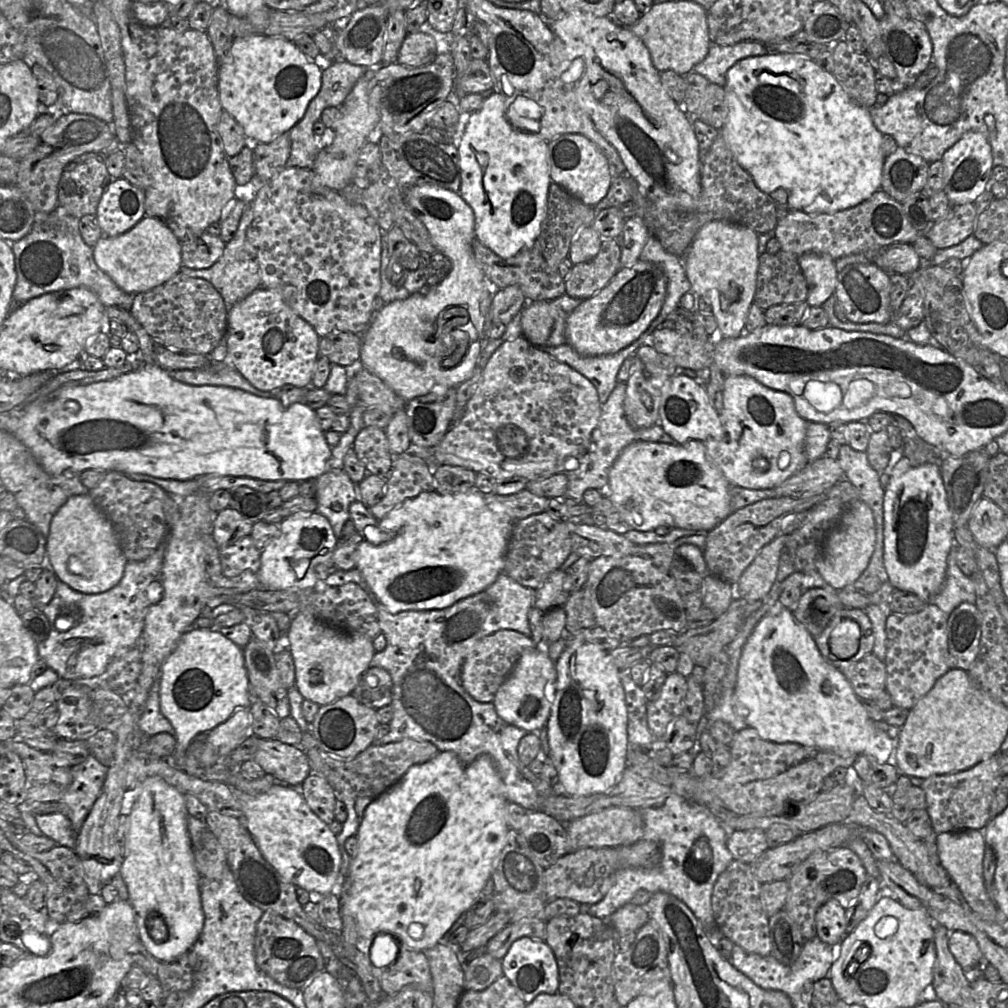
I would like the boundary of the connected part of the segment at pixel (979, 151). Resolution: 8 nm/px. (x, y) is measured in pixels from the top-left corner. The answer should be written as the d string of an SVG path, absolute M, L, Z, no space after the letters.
M974 131L966 132L945 151L941 161L945 173L944 191L951 204L974 203L988 189L994 164L991 145L983 134Z

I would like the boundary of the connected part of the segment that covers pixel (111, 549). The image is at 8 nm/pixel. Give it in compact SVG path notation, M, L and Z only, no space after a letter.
M89 494L70 497L53 516L50 532L46 538L45 567L52 569L57 579L73 590L84 594L99 594L113 588L121 580L127 562L113 524Z

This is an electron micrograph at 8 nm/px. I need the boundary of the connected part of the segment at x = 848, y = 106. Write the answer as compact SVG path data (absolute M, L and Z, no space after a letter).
M778 52L741 59L728 70L724 90L728 114L719 131L740 166L779 207L807 214L833 213L855 207L881 189L884 134L875 127L870 110L856 104L813 59Z

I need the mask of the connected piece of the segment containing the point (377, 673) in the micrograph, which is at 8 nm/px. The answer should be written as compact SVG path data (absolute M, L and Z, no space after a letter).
M369 667L351 693L360 703L379 709L390 705L393 683L390 674L381 667Z

